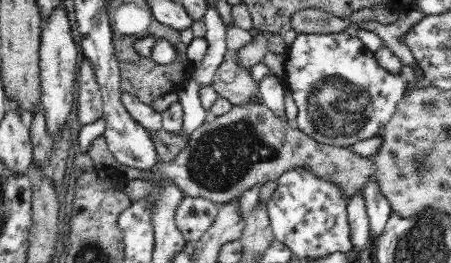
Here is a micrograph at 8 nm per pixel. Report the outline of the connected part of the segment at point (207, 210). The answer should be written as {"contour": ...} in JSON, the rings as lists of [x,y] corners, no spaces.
{"contour":[[[184,196],[175,209],[174,221],[187,242],[199,240],[211,228],[219,204],[203,197]]]}

